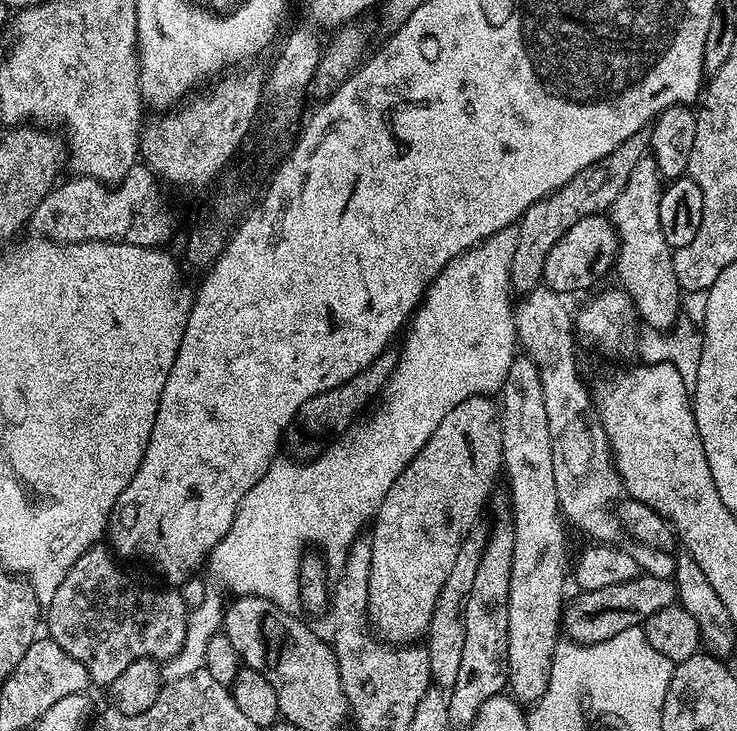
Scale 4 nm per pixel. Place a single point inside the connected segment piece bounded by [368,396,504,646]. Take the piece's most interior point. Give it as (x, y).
(426, 516)

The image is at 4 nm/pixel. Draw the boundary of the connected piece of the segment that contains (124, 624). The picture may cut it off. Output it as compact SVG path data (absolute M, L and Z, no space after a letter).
M93 546L84 551L78 558L78 562L74 562L74 566L70 568L66 574L66 578L62 578L62 586L58 586L58 590L54 590L54 598L46 606L46 632L47 635L56 632L56 636L60 636L60 640L64 640L64 644L68 644L68 648L72 648L72 652L76 652L76 658L80 656L80 644L128 644L128 648L124 648L124 652L128 652L128 660L155 660L163 662L170 659L174 654L178 654L178 650L182 650L182 642L186 638L186 626L188 625L189 605L184 605L184 600L179 596L179 591L168 590L172 592L159 592L156 588L143 588L140 584L135 584L122 569L119 568L117 557L113 555L107 547Z

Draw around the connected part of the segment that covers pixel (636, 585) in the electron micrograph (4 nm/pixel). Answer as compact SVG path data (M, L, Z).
M643 574L630 582L618 582L602 590L580 592L577 600L567 605L562 613L562 632L573 644L597 644L630 630L643 626L658 610L666 610L677 603L675 579L654 578Z

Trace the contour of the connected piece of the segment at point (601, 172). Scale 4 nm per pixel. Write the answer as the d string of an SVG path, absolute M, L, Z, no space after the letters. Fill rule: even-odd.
M647 131L634 134L622 142L606 158L586 166L570 182L566 182L557 192L544 196L534 206L524 211L518 221L518 250L514 250L514 262L510 266L511 287L516 288L520 294L528 294L533 291L544 279L544 259L550 254L554 242L574 226L574 222L582 222L587 216L598 216L607 213L613 202L618 198L630 178L630 170L642 159L650 148L650 136Z

